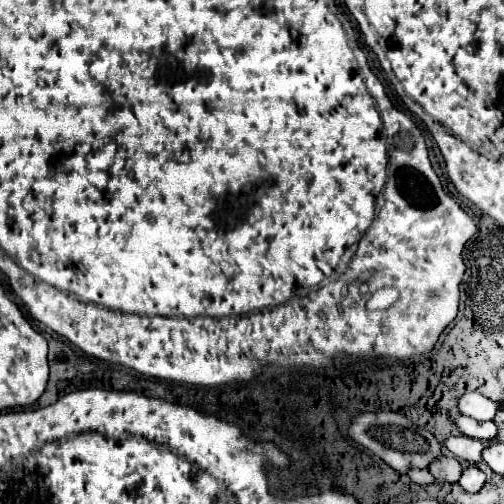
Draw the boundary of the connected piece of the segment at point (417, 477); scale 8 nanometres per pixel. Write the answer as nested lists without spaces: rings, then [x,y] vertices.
[[[411,468],[409,472],[407,472],[407,476],[411,478],[411,482],[415,482],[415,484],[431,484],[435,478],[431,476],[431,472],[427,472],[425,468],[423,470],[419,470],[419,468]]]

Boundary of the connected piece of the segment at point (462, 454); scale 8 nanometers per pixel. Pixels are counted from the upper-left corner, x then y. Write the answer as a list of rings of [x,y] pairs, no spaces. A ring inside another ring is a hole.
[[[449,436],[443,446],[459,460],[467,460],[471,464],[477,464],[483,460],[483,442],[467,438],[467,436]]]

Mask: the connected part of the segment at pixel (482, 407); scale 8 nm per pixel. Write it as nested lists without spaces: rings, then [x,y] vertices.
[[[467,392],[459,398],[459,412],[475,420],[493,420],[497,404],[479,392]]]

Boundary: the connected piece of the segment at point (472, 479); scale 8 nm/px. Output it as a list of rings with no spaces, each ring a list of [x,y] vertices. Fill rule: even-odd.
[[[465,466],[463,474],[459,478],[459,484],[467,490],[467,492],[479,492],[481,486],[485,484],[485,472],[477,466]]]

